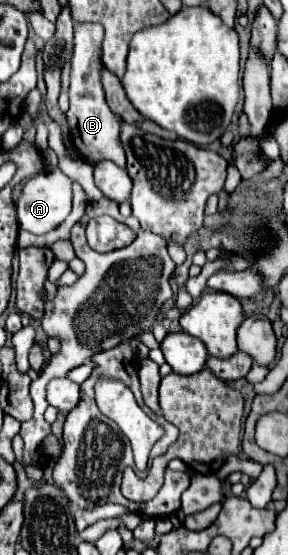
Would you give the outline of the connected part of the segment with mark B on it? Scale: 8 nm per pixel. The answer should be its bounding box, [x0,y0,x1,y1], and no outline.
[67,22,125,168]

